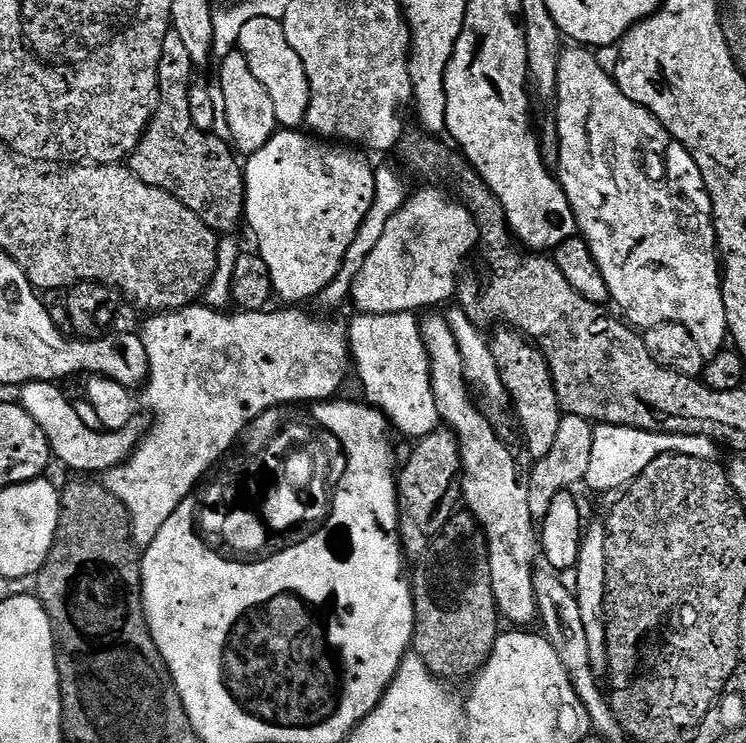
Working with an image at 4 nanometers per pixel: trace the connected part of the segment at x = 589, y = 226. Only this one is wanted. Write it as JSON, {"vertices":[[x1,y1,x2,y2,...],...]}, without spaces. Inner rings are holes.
{"vertices":[[565,47,559,53,554,91,556,144,560,147,556,156,560,163,558,179,572,207,579,235,588,244,606,282,611,303,624,311,623,319,633,329,644,330,653,324,681,324,690,330,690,338,694,338,703,356,717,356,725,351,729,335,715,223,701,222,691,211,674,208,664,192,656,192,648,184,648,178,644,180,636,172,636,164,632,162,639,156,636,148,642,143,640,131,648,123,651,125,654,117,637,101,626,98,613,73,602,68,587,47,568,47,572,48]]}

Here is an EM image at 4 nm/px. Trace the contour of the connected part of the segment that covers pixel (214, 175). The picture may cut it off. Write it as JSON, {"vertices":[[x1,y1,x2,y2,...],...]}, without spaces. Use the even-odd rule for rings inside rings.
{"vertices":[[169,30,164,39,162,58,158,62,160,101,144,137,128,157,126,164,146,186,166,190,186,210,194,210,204,225,217,234,232,234,244,220,244,174,235,155,220,156,215,135,199,132,190,118,190,90,194,65,178,34]]}

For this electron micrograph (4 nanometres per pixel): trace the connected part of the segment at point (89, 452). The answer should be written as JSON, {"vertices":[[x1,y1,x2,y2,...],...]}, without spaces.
{"vertices":[[33,380,31,384,25,384,19,389,18,403,42,426,46,434,48,444,52,448,52,455,58,461,61,460,68,468,73,468,76,474,103,474,119,464,125,464,133,452,140,447,141,440,148,432,150,420,144,414,137,414,130,418,129,424,122,426,122,430,113,432,88,430,78,418,75,403,64,397,64,392,59,383]]}

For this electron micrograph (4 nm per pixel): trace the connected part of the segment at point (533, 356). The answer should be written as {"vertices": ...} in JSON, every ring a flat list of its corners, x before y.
{"vertices":[[500,326,492,334,488,340,488,349,490,354,494,354,504,395,509,401,512,399,516,420,524,431,524,444,528,447,533,461,546,458,554,444,554,438,557,437,562,413,548,363,544,361,544,353,527,336,521,336,515,328]]}

